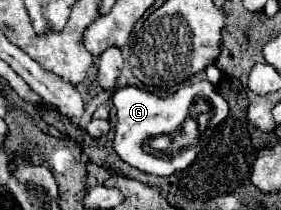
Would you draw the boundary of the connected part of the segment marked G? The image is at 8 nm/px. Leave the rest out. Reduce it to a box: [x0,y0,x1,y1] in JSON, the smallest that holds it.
[113,80,229,176]

